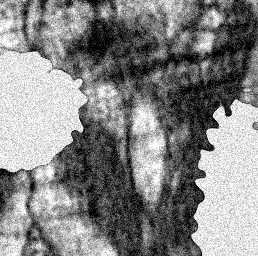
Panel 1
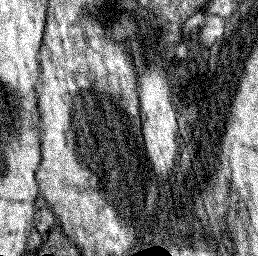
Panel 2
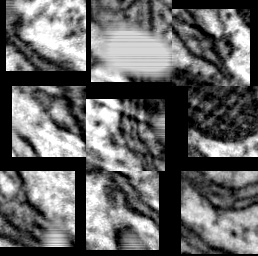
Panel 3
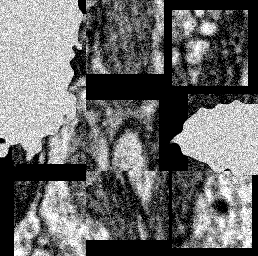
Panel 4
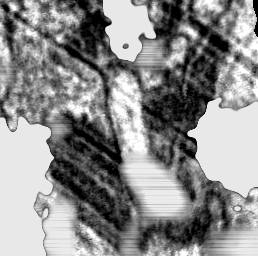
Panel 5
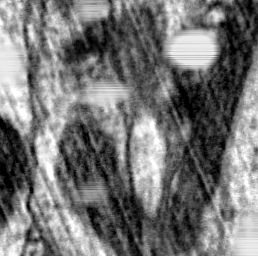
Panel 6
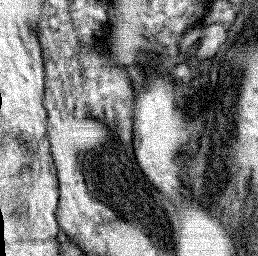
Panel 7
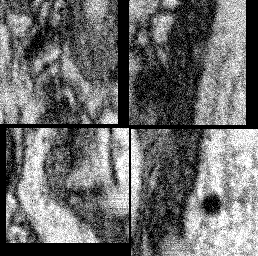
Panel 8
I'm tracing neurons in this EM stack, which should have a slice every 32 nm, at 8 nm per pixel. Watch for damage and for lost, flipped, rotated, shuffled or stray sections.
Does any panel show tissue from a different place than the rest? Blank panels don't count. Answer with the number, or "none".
3

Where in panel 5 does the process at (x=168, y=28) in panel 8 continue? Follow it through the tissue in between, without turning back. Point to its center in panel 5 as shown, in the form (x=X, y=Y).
(x=179, y=51)

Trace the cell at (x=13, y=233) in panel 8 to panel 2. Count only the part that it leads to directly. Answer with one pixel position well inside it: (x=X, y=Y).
(x=43, y=220)

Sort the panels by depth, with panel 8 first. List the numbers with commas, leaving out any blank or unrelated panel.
8, 4, 6, 1, 2, 7, 5

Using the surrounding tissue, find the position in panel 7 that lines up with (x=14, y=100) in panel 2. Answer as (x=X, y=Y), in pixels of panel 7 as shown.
(x=33, y=144)

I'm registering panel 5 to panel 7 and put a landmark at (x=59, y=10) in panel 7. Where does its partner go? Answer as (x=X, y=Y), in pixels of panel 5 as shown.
(x=35, y=20)

